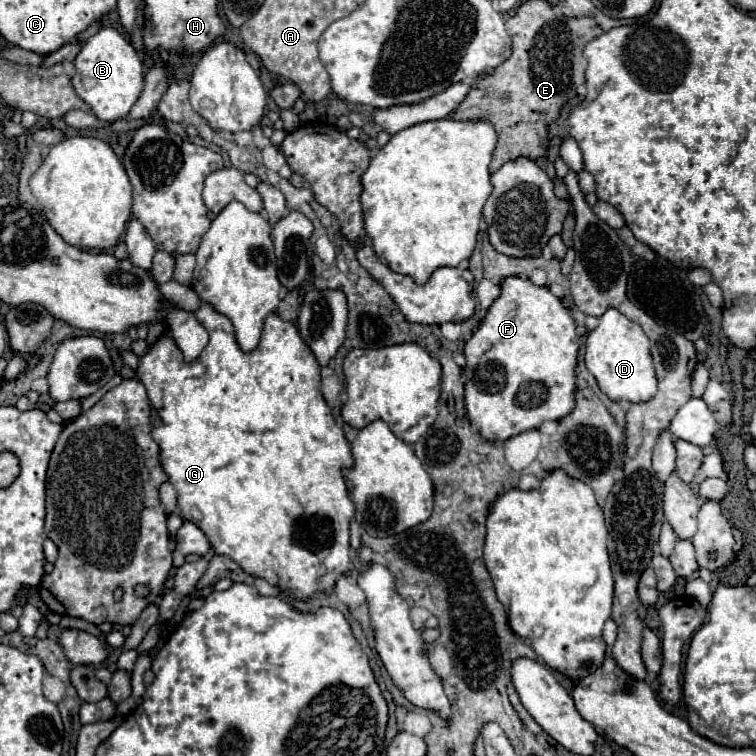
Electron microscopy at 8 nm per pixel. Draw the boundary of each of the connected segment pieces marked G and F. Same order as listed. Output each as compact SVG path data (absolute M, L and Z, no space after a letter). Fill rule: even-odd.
M203 303L195 311L195 315L205 325L205 329L209 331L209 343L207 343L207 347L205 347L205 351L201 353L199 359L195 359L193 363L185 363L181 351L177 349L173 339L165 333L151 347L151 351L139 359L139 367L137 367L137 377L145 385L149 401L151 401L151 407L153 407L155 417L157 417L157 423L153 425L151 433L153 433L153 439L161 447L163 469L165 469L169 481L173 483L173 487L177 489L179 513L181 513L183 519L195 523L205 533L207 541L211 543L211 549L217 555L231 557L249 575L261 577L269 585L279 587L281 593L287 593L287 597L297 599L297 601L305 601L305 599L313 597L319 591L321 593L329 593L329 591L333 591L337 579L353 569L351 545L349 545L349 523L351 523L351 519L355 515L355 505L353 505L353 501L349 497L349 489L347 489L345 475L343 475L345 469L353 467L353 457L351 457L349 443L347 443L347 439L343 435L343 429L333 421L331 409L329 409L329 405L325 403L325 399L321 395L321 377L319 377L321 367L319 367L315 355L311 353L311 349L299 337L297 327L293 323L289 323L289 321L283 321L277 313L271 313L265 319L261 343L251 353L243 353L237 347L231 321L225 315L217 313L211 305ZM319 567L325 567L325 577L323 577L321 583L315 583L315 575L317 575Z
M505 277L503 283L501 283L501 295L493 301L493 305L489 307L485 319L481 321L481 325L477 327L477 331L473 331L471 339L465 341L463 345L463 355L467 359L465 367L463 367L463 373L469 375L467 381L465 381L465 409L467 409L467 417L473 425L477 425L479 433L483 435L483 439L509 439L521 431L527 431L527 429L537 429L543 421L547 419L561 419L565 417L565 413L569 413L573 409L573 393L575 393L575 365L577 365L577 353L579 353L579 347L581 347L581 339L579 335L575 333L575 321L573 317L569 315L569 311L563 307L561 299L555 297L549 287L537 287L533 285L527 277Z

